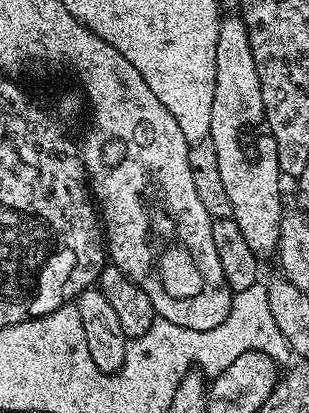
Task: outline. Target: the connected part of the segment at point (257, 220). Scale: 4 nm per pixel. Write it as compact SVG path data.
M224 16L217 31L217 79L213 87L213 111L209 114L213 151L217 151L217 168L221 170L221 183L225 183L225 195L229 195L231 217L241 227L249 247L261 259L274 254L279 247L279 223L285 206L279 194L281 174L277 163L277 143L271 138L263 120L263 100L261 99L261 79L257 75L257 63L253 63L253 47L249 47L249 31L242 16Z

